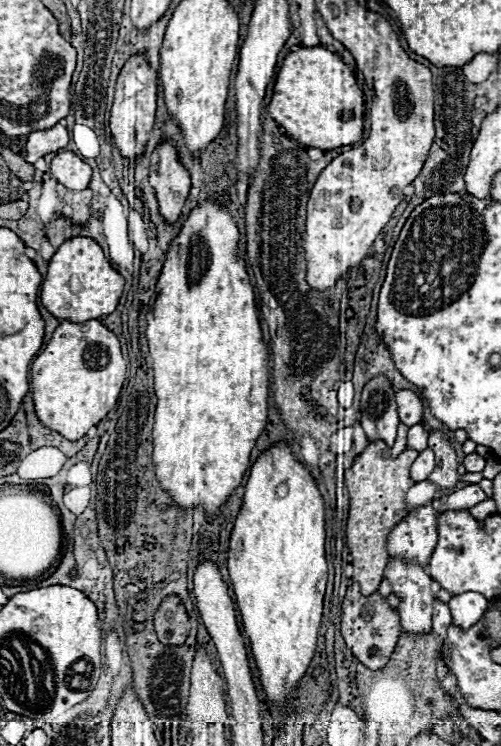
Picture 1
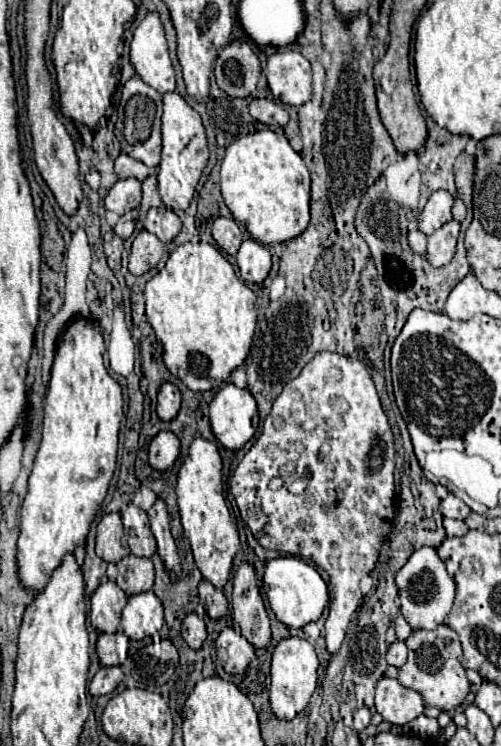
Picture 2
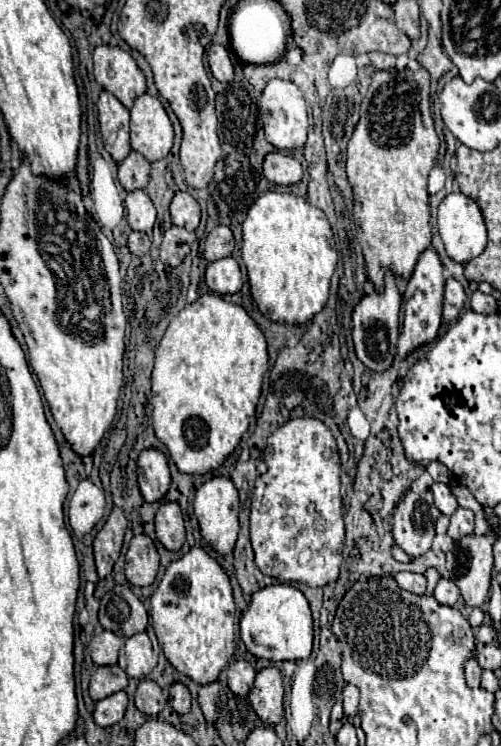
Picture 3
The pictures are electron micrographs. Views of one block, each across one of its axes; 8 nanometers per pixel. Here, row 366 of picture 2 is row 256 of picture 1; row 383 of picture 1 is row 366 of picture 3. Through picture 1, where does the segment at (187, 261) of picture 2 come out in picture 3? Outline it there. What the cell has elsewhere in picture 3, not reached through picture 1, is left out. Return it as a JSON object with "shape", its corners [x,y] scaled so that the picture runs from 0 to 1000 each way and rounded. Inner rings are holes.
{"shape":[[[415,391],[355,418],[311,466],[303,563],[359,633],[411,635],[463,609],[511,552],[531,496],[531,453],[483,410]]]}

